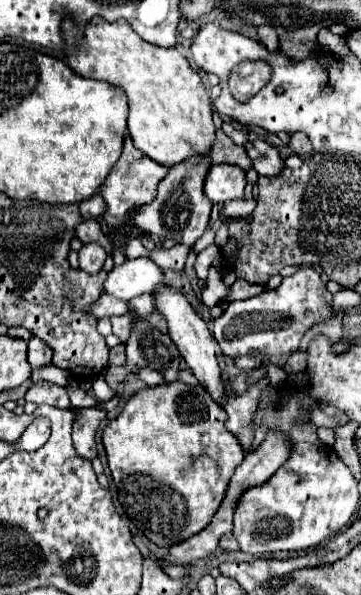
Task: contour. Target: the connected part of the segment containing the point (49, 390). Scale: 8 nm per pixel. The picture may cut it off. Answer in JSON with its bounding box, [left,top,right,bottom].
[25,380,69,408]

